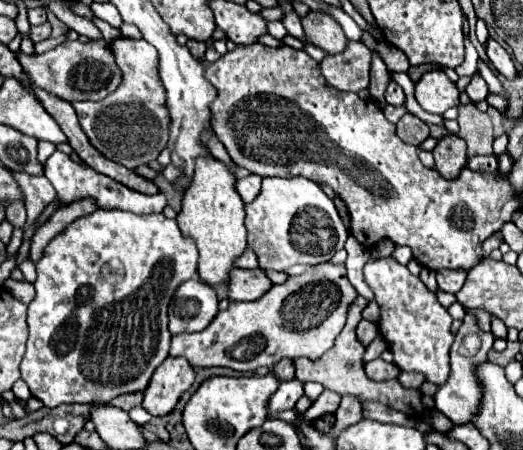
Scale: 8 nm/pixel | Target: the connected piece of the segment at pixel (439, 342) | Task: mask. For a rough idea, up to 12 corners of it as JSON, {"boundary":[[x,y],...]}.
{"boundary":[[393,258],[365,264],[401,372],[449,378],[449,312]]}

